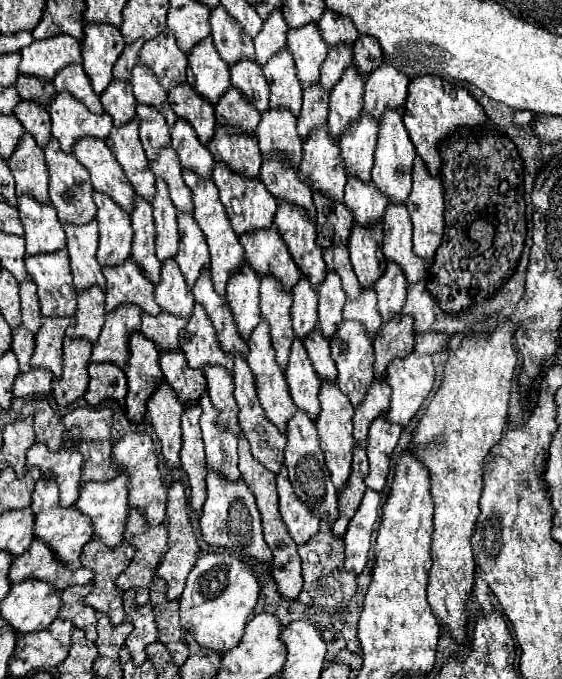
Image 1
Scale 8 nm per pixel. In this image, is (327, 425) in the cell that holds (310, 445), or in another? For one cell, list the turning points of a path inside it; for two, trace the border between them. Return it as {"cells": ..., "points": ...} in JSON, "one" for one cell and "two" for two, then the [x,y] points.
{"cells":"two","points":[[315,421],[320,444],[326,459],[326,466],[330,471],[332,482],[337,491]]}

